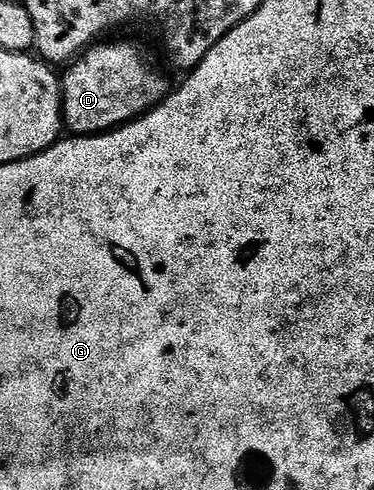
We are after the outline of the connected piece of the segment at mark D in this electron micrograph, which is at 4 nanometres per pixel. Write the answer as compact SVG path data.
M122 38L86 49L61 73L62 119L74 136L97 136L121 128L157 108L171 91L172 84L154 69L140 45L118 39Z

